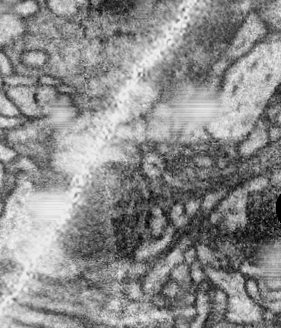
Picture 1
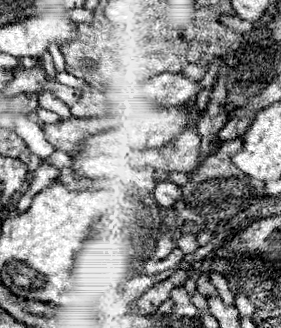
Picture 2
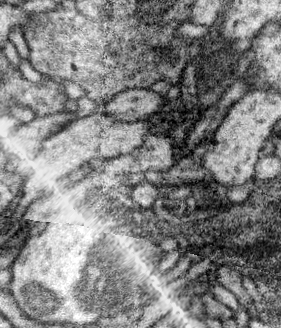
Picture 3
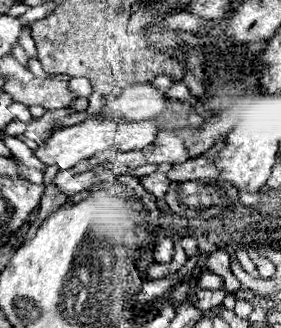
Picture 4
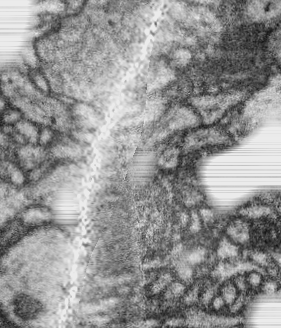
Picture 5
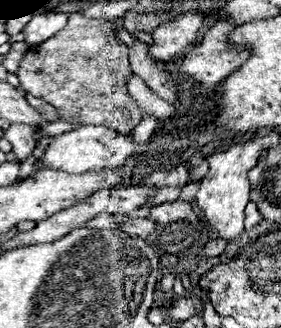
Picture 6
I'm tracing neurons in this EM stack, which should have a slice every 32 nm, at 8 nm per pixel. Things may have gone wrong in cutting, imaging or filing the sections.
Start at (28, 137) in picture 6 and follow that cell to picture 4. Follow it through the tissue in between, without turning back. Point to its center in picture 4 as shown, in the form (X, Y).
(18, 110)

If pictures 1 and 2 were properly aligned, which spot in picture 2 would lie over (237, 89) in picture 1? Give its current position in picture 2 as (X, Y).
(266, 131)

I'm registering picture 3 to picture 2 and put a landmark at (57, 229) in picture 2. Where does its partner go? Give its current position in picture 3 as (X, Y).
(73, 243)

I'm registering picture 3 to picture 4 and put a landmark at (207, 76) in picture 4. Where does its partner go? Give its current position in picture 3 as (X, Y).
(196, 81)

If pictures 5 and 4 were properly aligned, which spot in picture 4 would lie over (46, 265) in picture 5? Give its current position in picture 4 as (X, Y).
(49, 266)

